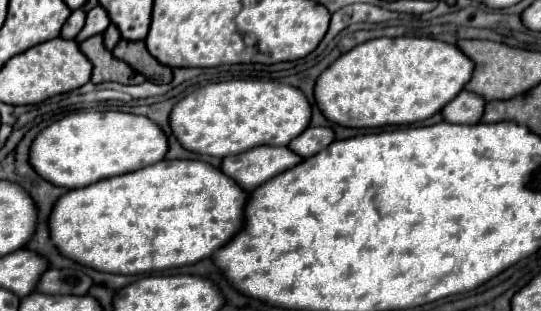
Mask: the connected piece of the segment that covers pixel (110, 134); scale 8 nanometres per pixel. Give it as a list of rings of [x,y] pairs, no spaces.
[[[84,111],[46,127],[32,143],[30,163],[50,183],[66,189],[86,187],[100,179],[124,175],[164,159],[168,139],[158,123],[144,115],[120,111]]]

